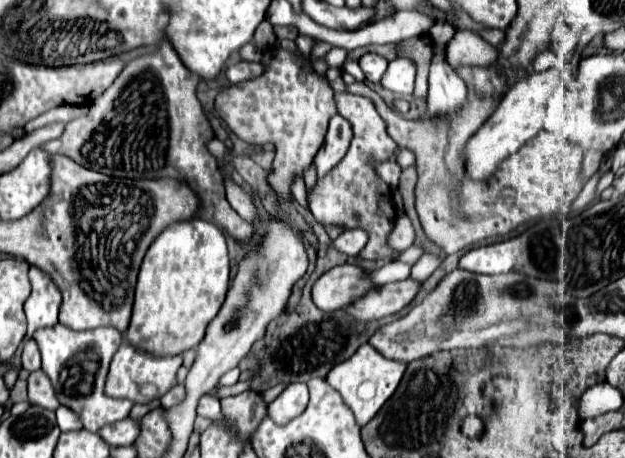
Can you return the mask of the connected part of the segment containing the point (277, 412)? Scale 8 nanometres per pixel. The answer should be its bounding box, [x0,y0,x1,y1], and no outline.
[267,383,309,425]

